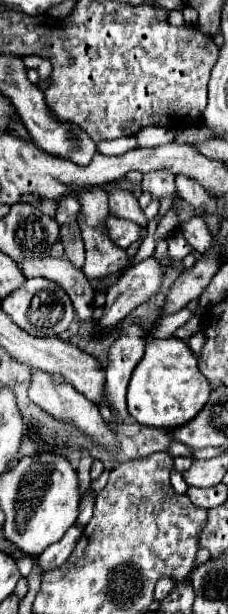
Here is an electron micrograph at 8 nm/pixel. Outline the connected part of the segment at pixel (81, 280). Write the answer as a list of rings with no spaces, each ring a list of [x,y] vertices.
[[[43,256],[43,258],[23,258],[23,262],[17,262],[19,270],[29,278],[43,276],[53,282],[57,282],[71,298],[73,308],[81,320],[91,322],[93,314],[93,294],[95,288],[87,280],[81,268],[73,266],[67,258],[53,258],[53,256]]]

